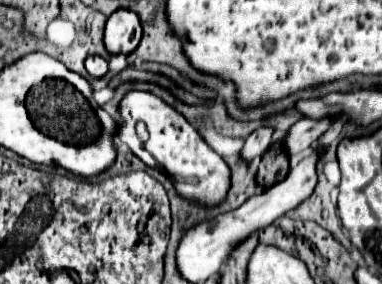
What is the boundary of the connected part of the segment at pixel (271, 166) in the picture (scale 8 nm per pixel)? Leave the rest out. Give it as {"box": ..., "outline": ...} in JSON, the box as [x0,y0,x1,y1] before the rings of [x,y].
{"box":[256,141,288,187],"outline":[[[276,141],[270,145],[270,149],[262,155],[262,161],[258,165],[256,181],[260,187],[274,185],[282,181],[288,175],[288,153],[282,141]]]}

